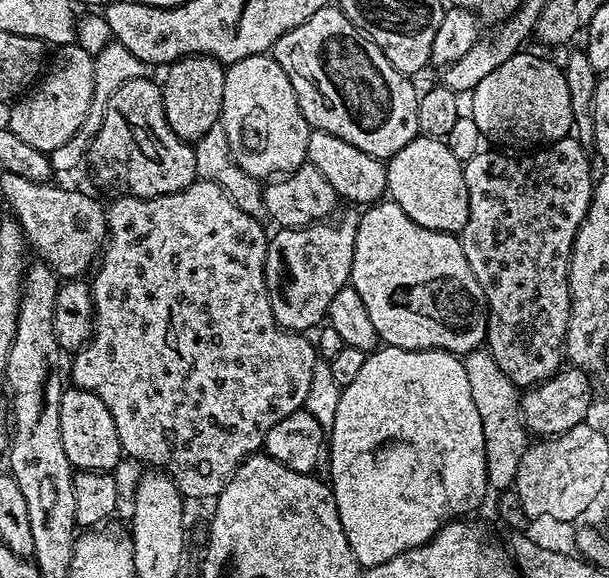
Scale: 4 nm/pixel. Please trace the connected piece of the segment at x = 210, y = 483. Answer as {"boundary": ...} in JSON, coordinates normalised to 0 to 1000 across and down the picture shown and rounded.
{"boundary":[[[327,311],[304,329],[276,339],[253,339],[248,346],[197,337],[182,356],[179,353],[174,370],[179,407],[159,457],[163,472],[153,483],[154,580],[135,606],[122,611],[115,663],[159,682],[159,689],[179,702],[179,716],[186,716],[186,730],[192,737],[195,768],[210,791],[215,787],[218,794],[241,803],[235,806],[246,806],[276,824],[302,860],[345,867],[365,855],[399,798],[433,773],[442,744],[502,701],[507,659],[514,654],[514,633],[521,621],[519,597],[512,590],[509,595],[499,576],[473,574],[463,567],[448,547],[435,478],[442,401],[425,389],[420,375],[402,370],[402,363],[389,358],[369,329],[363,329],[363,322]]]}

